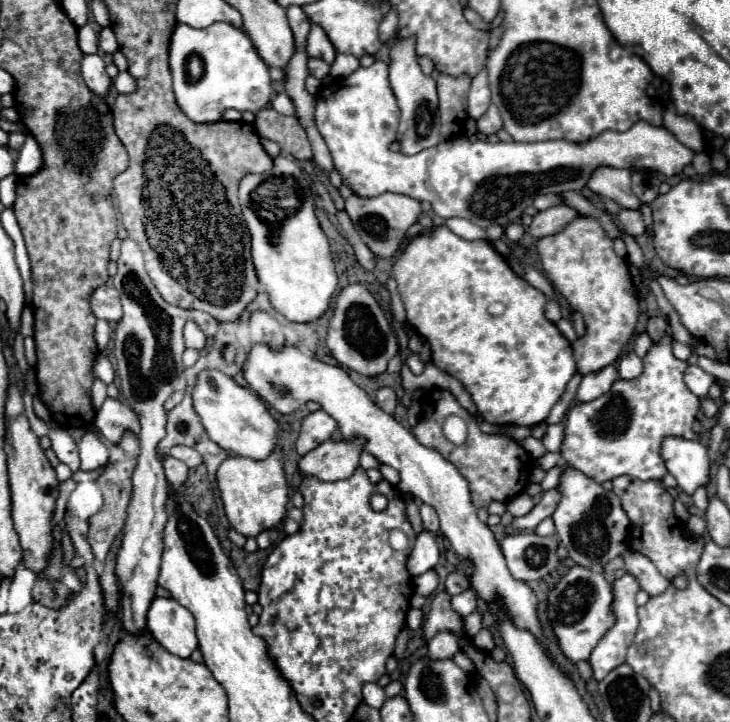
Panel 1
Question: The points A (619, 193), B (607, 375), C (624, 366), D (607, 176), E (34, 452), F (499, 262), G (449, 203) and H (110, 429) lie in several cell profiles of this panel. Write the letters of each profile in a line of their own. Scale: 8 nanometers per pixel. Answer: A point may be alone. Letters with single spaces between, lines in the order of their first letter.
A D
B
C
E
F
G
H

